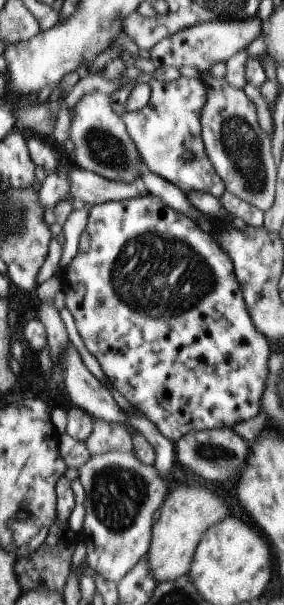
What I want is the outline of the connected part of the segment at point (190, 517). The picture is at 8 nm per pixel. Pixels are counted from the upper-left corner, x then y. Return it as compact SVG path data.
M184 484L172 486L154 525L151 549L147 557L151 565L151 573L155 575L159 584L175 581L181 575L190 573L195 552L202 542L203 535L210 527L221 523L227 515L229 515L229 507L213 491L203 486L194 487Z

